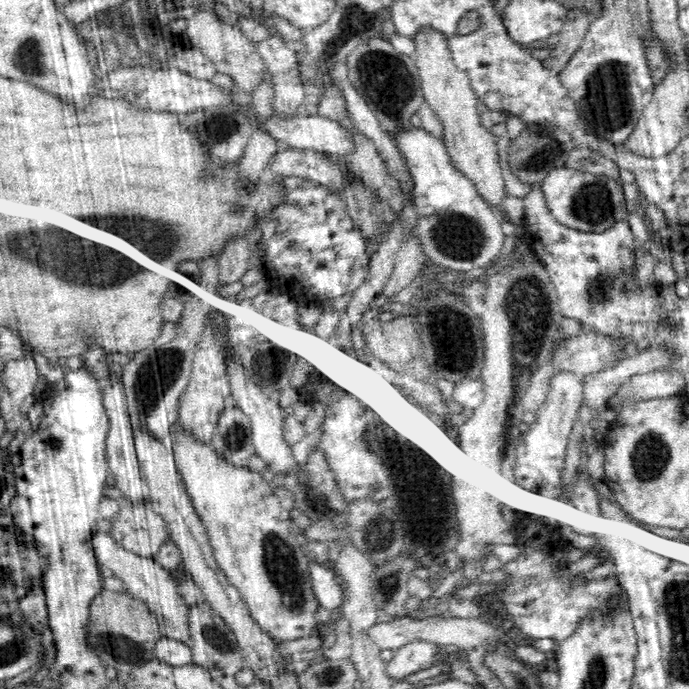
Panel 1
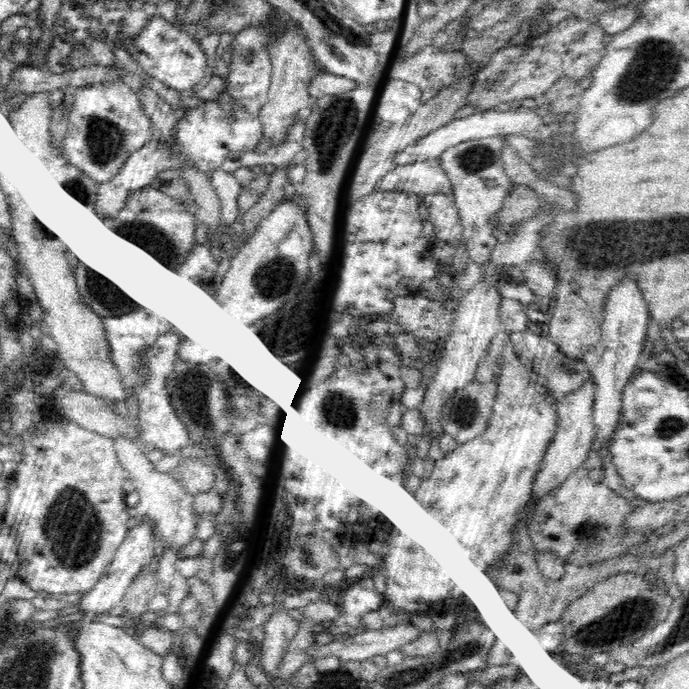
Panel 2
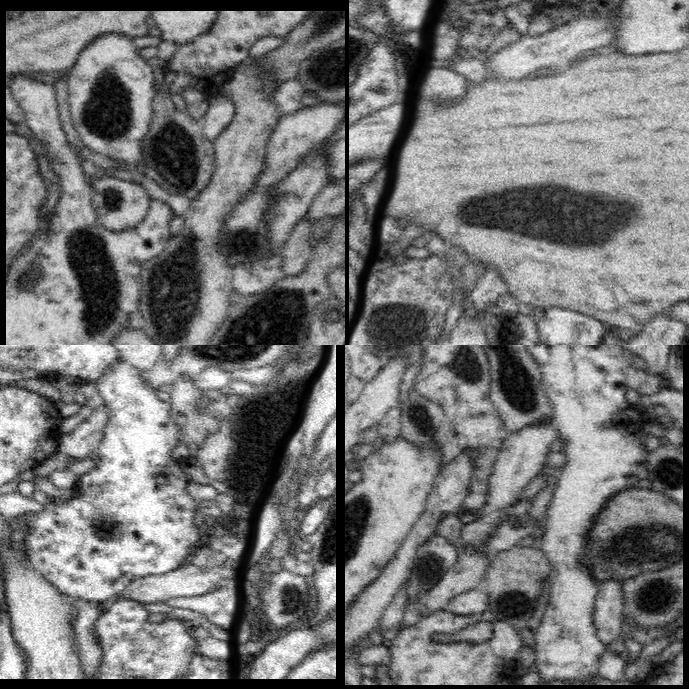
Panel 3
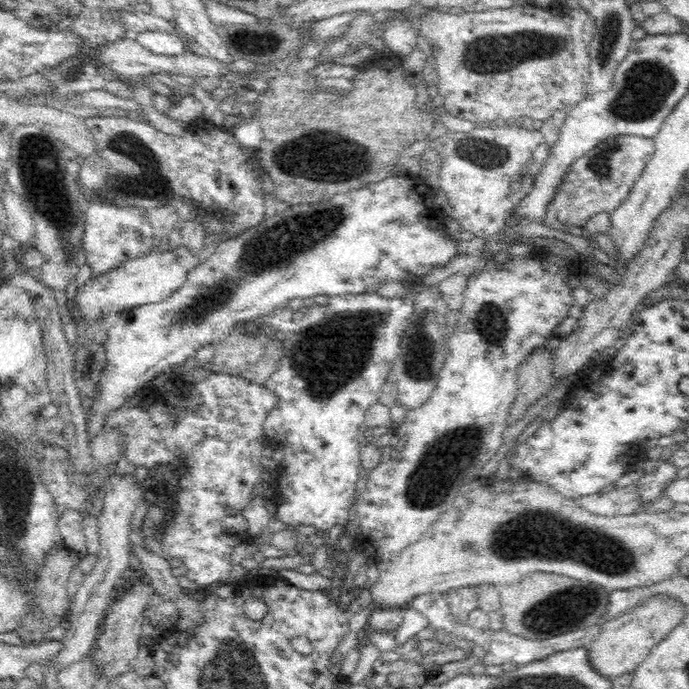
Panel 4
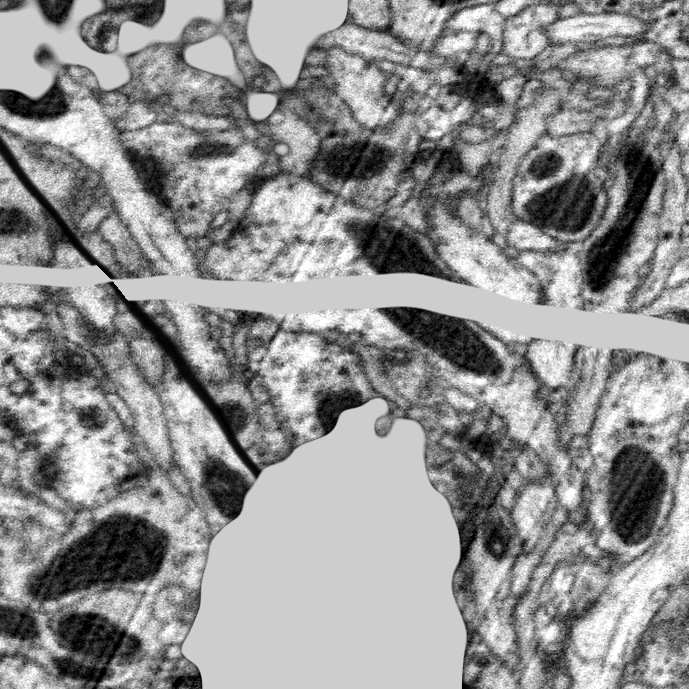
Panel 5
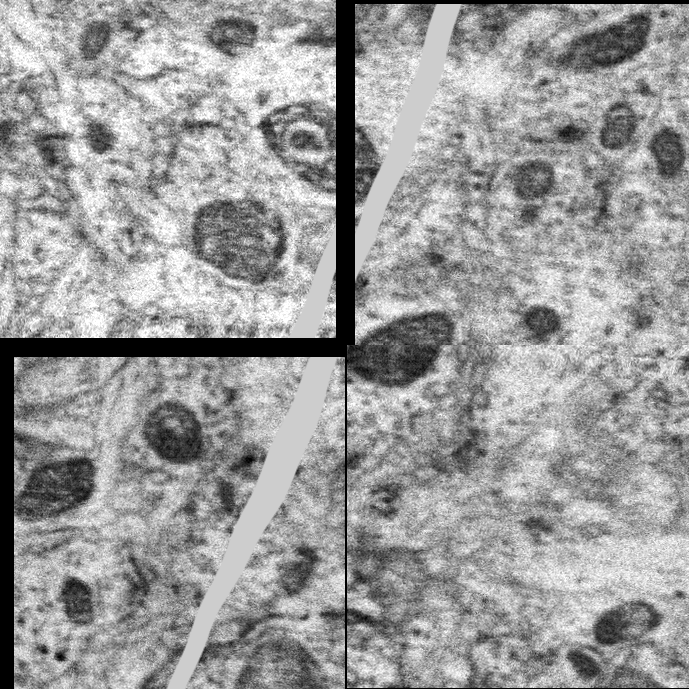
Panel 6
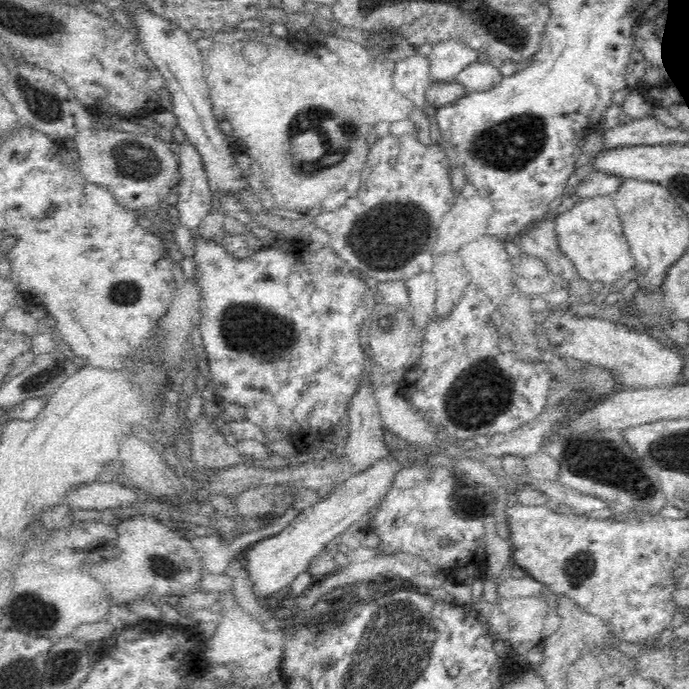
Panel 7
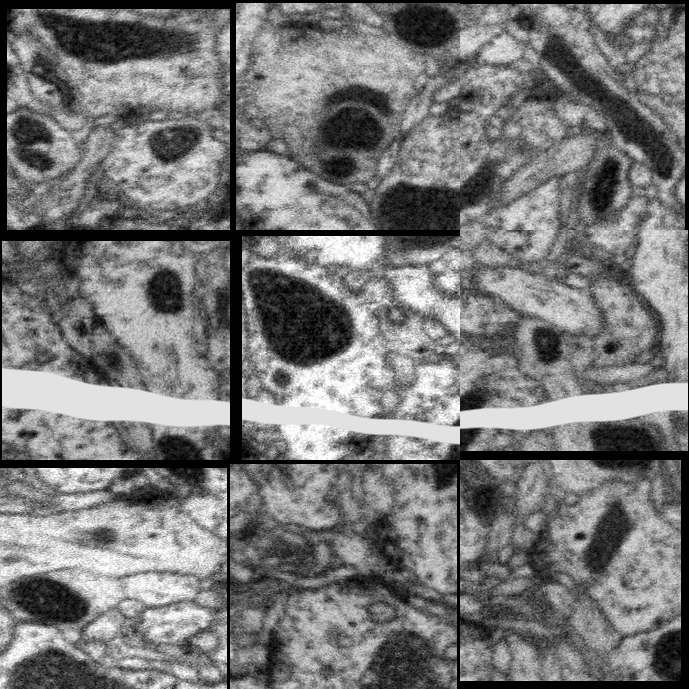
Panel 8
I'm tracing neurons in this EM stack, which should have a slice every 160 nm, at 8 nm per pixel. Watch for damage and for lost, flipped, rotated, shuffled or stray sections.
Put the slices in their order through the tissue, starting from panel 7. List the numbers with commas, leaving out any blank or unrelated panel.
7, 6, 8, 4, 5, 2, 1, 3

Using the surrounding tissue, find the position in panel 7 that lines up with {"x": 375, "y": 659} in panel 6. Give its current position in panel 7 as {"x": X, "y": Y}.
{"x": 303, "y": 644}

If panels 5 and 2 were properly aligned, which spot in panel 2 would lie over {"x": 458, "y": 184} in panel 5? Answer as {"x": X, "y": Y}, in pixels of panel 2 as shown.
{"x": 258, "y": 217}

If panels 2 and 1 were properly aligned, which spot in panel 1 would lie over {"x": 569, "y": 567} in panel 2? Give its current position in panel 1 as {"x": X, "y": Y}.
{"x": 147, "y": 583}

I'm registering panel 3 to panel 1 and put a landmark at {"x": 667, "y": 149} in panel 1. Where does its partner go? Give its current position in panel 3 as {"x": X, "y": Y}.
{"x": 43, "y": 142}

